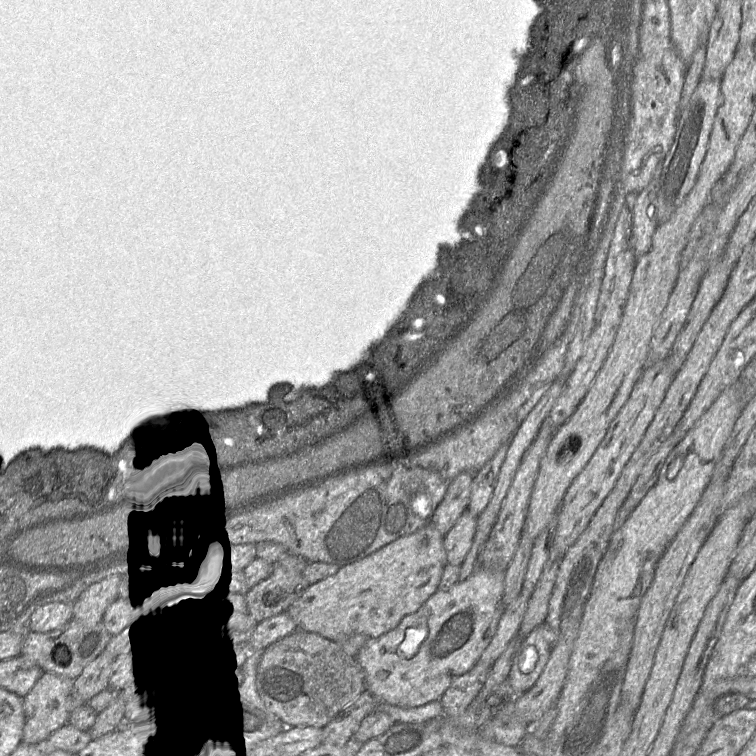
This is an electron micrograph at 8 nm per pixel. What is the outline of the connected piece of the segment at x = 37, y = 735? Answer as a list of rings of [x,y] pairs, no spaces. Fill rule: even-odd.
[[[51,672],[42,673],[30,692],[23,698],[25,716],[23,743],[37,744],[44,741],[67,723],[69,714],[74,708],[85,704],[74,692],[73,680]]]

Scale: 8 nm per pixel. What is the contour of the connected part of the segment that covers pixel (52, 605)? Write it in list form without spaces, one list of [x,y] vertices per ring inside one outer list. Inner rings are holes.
[[[50,602],[37,605],[30,617],[30,629],[35,632],[60,632],[72,619],[70,602]]]

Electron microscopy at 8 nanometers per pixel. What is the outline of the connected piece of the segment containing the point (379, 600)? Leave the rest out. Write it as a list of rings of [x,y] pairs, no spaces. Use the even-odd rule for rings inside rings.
[[[428,524],[422,529],[418,530],[417,532],[404,537],[400,537],[399,539],[382,547],[381,549],[375,551],[374,553],[358,561],[344,565],[336,573],[314,584],[311,584],[308,587],[305,587],[298,596],[298,598],[294,601],[294,603],[286,610],[286,612],[295,622],[297,629],[317,634],[339,645],[340,642],[352,636],[353,634],[363,634],[367,636],[368,639],[376,638],[396,628],[396,626],[399,624],[402,618],[416,612],[427,601],[427,599],[437,590],[440,578],[442,576],[446,564],[447,560],[446,560],[446,551],[444,548],[444,536],[441,535],[433,527],[433,525]]]

